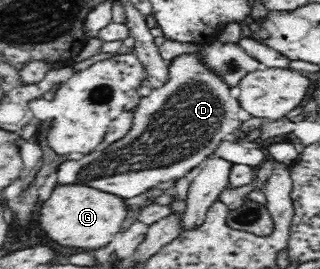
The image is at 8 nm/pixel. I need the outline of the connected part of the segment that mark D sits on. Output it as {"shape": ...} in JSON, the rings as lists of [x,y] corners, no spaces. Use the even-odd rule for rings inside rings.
{"shape":[[[199,44],[199,50],[195,50],[195,52],[185,52],[185,54],[179,54],[179,56],[175,56],[173,60],[169,60],[169,69],[168,69],[168,80],[161,86],[161,88],[157,88],[152,90],[149,96],[145,96],[145,98],[141,98],[139,105],[137,108],[131,110],[133,114],[133,124],[131,127],[131,131],[121,140],[117,140],[113,145],[109,146],[104,151],[93,151],[89,154],[83,155],[81,158],[68,158],[65,162],[62,162],[58,168],[56,169],[57,181],[55,183],[55,187],[61,185],[70,185],[70,184],[81,184],[91,188],[96,188],[97,190],[108,192],[114,194],[115,196],[119,196],[122,199],[139,197],[145,190],[149,190],[149,188],[158,188],[159,190],[165,190],[174,186],[175,181],[179,180],[179,178],[183,178],[187,172],[189,172],[195,166],[199,166],[205,158],[208,158],[210,155],[214,156],[214,152],[217,149],[217,146],[230,138],[235,138],[236,135],[241,131],[241,128],[244,128],[244,124],[239,120],[239,110],[241,110],[240,103],[236,98],[233,98],[230,94],[231,87],[219,77],[219,74],[215,73],[213,69],[209,69],[207,65],[204,63],[204,58],[202,58],[202,54],[204,53],[205,44]]]}

